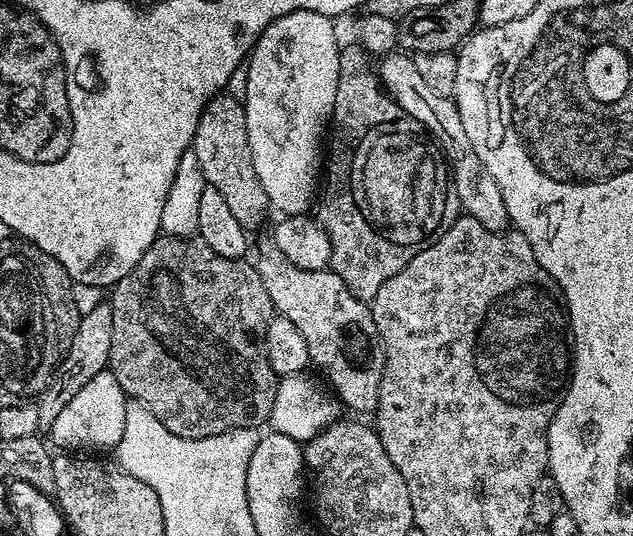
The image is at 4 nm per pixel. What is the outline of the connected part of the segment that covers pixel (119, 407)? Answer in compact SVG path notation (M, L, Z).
M110 369L97 372L65 408L57 415L57 420L49 427L50 441L59 445L63 452L99 452L106 446L118 447L121 436L125 432L125 412L129 405L129 399L124 394L121 384L111 375Z

